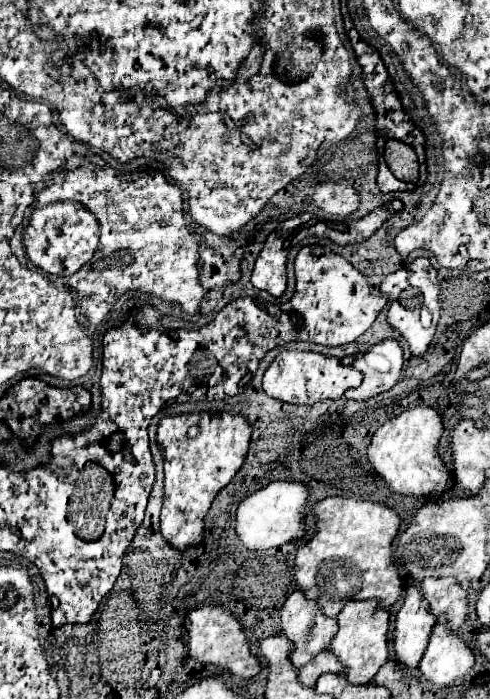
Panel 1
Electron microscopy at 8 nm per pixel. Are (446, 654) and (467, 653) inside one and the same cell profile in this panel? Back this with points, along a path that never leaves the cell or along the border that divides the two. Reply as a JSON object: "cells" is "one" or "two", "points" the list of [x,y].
{"cells":"one","points":[[457,654]]}

